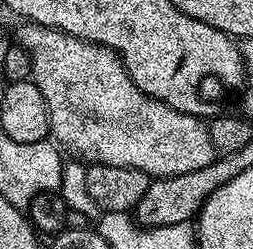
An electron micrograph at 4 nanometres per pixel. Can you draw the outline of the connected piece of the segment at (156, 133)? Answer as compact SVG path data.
M19 25L22 26L18 29L17 44L28 51L30 77L40 95L44 95L50 116L50 133L63 150L71 149L90 165L132 167L144 171L152 179L200 171L216 160L212 139L206 130L207 122L191 113L176 111L140 91L111 49L43 25Z

